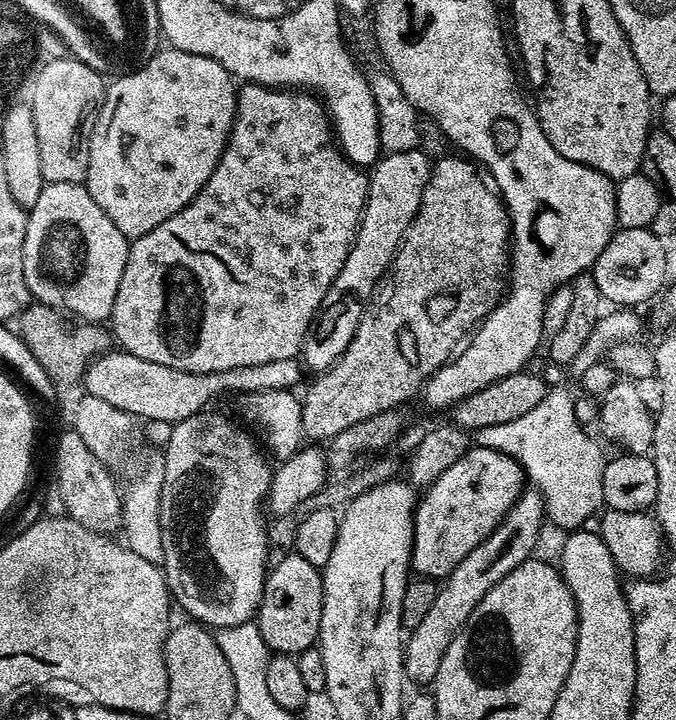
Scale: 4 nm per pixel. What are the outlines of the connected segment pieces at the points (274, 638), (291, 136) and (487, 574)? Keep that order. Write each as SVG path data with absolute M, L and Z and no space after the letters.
M295 554L275 561L267 569L264 577L264 593L260 599L259 609L254 617L254 623L258 626L258 630L264 639L264 644L269 650L276 654L299 654L313 647L320 639L323 597L324 577L321 569L310 566L310 562L306 562L306 558Z
M245 83L236 93L236 117L232 123L226 146L220 155L218 166L214 166L214 174L210 174L206 186L202 186L202 190L198 190L196 197L182 210L178 210L178 214L166 218L166 222L162 222L162 226L154 226L154 230L150 230L150 234L142 234L138 239L131 241L126 258L126 268L122 270L122 282L118 282L118 294L114 298L114 310L110 317L110 332L115 343L117 340L120 343L117 345L123 351L134 354L138 358L146 358L146 362L158 362L158 366L170 366L174 370L182 370L183 372L221 372L222 370L234 370L238 366L262 366L262 362L278 362L278 358L299 357L308 333L308 327L312 324L312 319L316 317L316 311L320 308L322 298L326 298L326 290L330 290L334 278L338 278L338 270L342 270L342 266L348 257L348 251L356 243L356 231L360 228L360 218L364 215L364 204L367 200L368 176L365 169L352 164L347 156L341 152L340 145L336 143L332 130L328 109L324 107L324 102L319 96L307 90L273 90L265 88L263 84Z
M525 490L520 493L520 497L510 506L508 513L502 518L499 526L487 536L454 570L449 576L443 577L442 583L436 589L434 603L430 605L430 610L422 617L422 622L414 626L407 633L403 641L404 649L404 674L409 681L428 680L435 681L438 674L438 666L458 630L474 614L474 606L482 602L482 598L514 566L522 566L533 555L536 548L536 539L540 536L540 527L546 524L546 513L544 510L544 497L535 490Z

